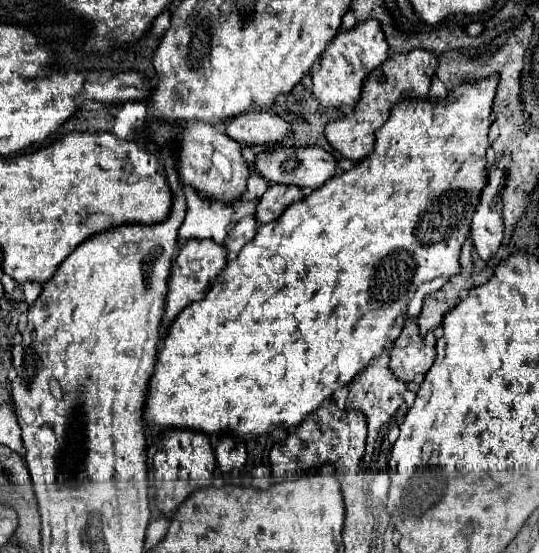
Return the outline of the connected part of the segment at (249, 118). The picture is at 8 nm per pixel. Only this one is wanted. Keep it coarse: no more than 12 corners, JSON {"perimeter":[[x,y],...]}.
{"perimeter":[[247,111],[225,123],[249,147],[281,145],[291,125],[271,111]]}

